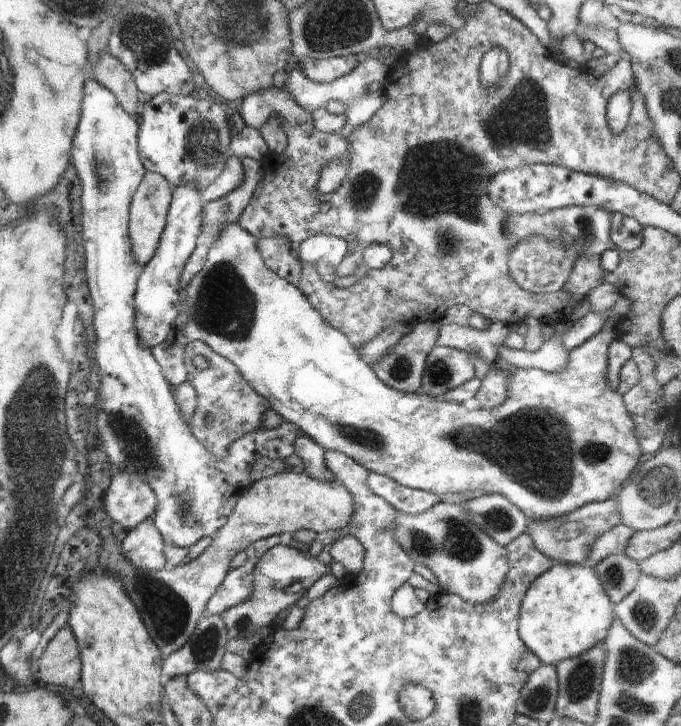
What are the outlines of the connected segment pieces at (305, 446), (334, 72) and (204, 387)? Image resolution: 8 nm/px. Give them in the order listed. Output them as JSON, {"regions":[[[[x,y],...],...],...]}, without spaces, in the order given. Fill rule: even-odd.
{"regions":[[[[300,433],[294,441],[294,448],[310,478],[328,482],[335,480],[334,473],[326,466],[325,448],[322,445]]],[[[345,57],[306,59],[300,62],[305,75],[317,83],[332,82],[334,79],[348,74],[356,65],[359,65],[357,60],[346,60]]],[[[188,342],[183,350],[183,363],[186,365],[187,381],[197,394],[197,405],[190,421],[190,429],[205,449],[219,459],[225,457],[229,446],[236,440],[262,429],[263,412],[266,412],[271,404],[246,382],[231,360],[214,352],[205,342]],[[194,356],[206,356],[210,361],[209,368],[196,369],[192,365]]]]}

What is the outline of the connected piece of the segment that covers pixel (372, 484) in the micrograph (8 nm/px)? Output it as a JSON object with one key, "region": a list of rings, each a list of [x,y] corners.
{"region":[[[369,471],[367,485],[397,511],[407,515],[419,515],[429,511],[435,504],[442,503],[442,496],[420,489],[411,489],[398,484],[387,476]]]}

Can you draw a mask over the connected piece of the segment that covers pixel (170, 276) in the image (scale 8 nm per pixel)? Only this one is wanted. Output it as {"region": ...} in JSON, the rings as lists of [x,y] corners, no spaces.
{"region":[[[193,183],[172,187],[172,190],[166,228],[163,230],[154,256],[145,264],[138,277],[134,297],[135,327],[139,338],[150,350],[163,343],[172,332],[173,322],[179,313],[179,302],[182,300],[179,278],[202,230],[204,206],[199,201],[200,191]]]}

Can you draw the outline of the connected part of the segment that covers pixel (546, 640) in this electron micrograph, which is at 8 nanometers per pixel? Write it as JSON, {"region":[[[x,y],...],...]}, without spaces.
{"region":[[[554,562],[554,566],[537,576],[528,587],[519,608],[518,634],[542,665],[556,666],[558,662],[580,656],[592,647],[603,644],[616,618],[613,605],[593,567]]]}

